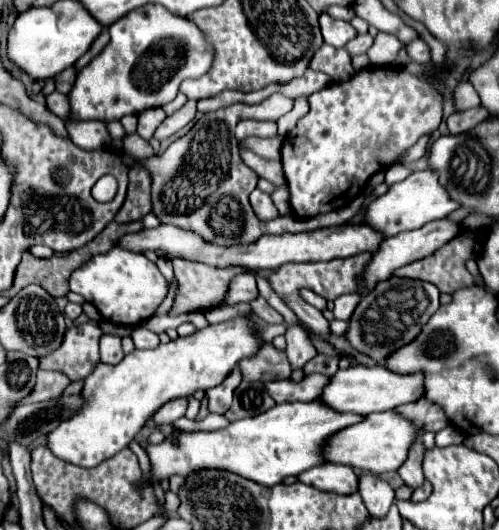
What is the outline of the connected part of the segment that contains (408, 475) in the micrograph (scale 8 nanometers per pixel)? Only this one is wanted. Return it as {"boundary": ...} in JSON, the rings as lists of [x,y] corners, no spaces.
{"boundary":[[[418,440],[414,442],[414,446],[410,448],[410,454],[406,458],[406,464],[400,466],[398,474],[402,476],[404,484],[412,486],[412,488],[418,488],[422,482],[424,482],[424,474],[422,474],[422,458],[424,458],[424,444]]]}

